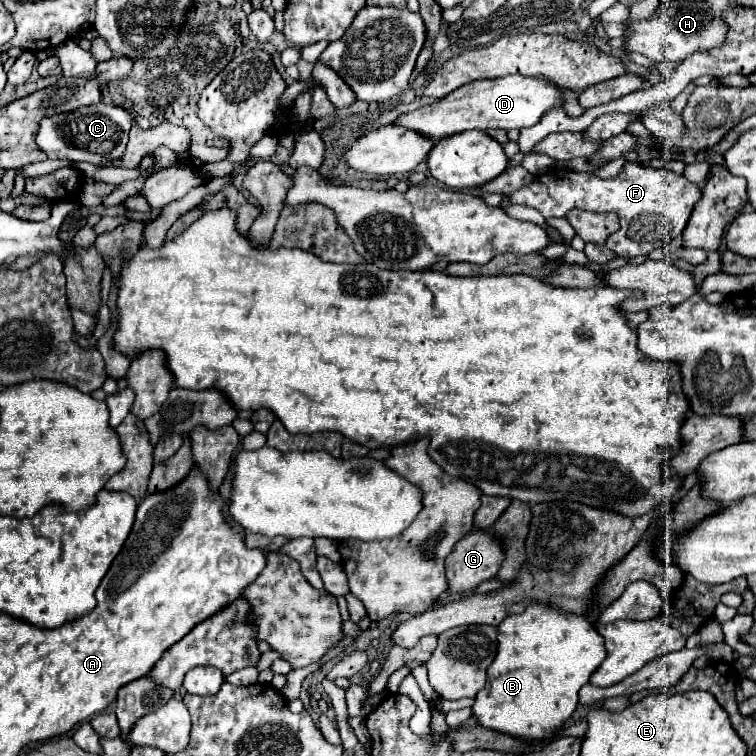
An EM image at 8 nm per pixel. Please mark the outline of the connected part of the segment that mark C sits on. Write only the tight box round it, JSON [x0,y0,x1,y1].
[36,105,132,167]

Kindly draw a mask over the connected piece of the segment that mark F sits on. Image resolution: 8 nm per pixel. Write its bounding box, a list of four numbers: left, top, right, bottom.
[508,163,702,257]

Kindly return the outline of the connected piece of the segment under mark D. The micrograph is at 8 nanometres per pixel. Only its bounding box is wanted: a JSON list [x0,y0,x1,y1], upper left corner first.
[394,77,560,141]

